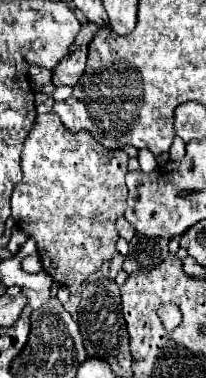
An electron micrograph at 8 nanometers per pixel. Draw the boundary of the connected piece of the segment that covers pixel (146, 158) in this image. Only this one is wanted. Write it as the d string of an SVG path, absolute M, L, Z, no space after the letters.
M140 150L138 160L140 160L140 170L142 172L150 172L156 166L156 158L154 158L154 154L150 150Z

